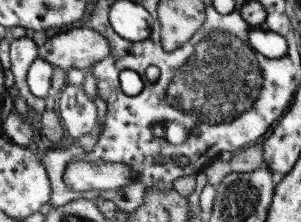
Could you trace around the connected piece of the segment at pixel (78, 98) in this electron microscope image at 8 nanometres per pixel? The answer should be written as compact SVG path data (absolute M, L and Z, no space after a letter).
M68 85L62 88L59 102L59 118L65 132L75 140L95 129L95 105L82 91L82 87Z

